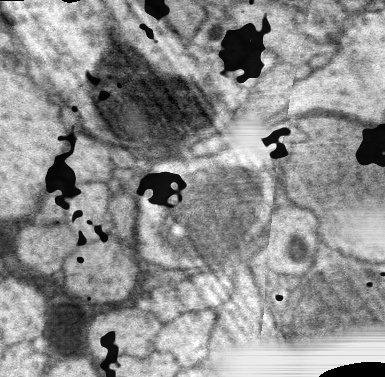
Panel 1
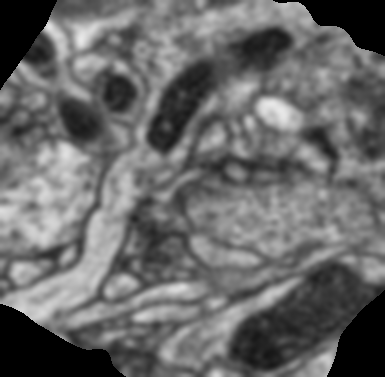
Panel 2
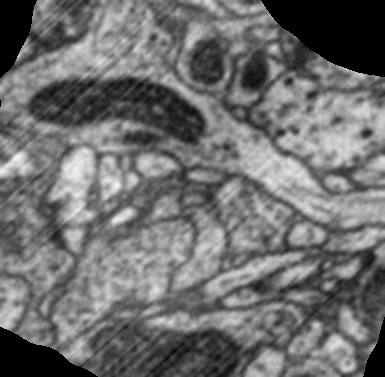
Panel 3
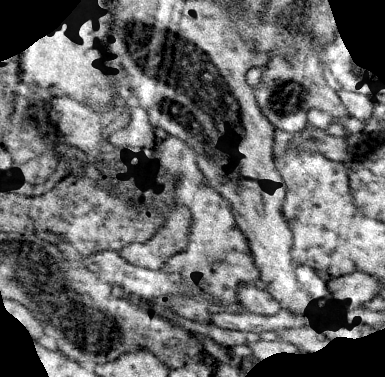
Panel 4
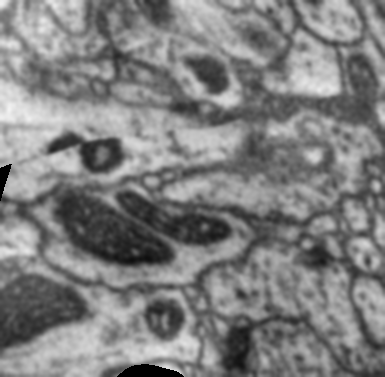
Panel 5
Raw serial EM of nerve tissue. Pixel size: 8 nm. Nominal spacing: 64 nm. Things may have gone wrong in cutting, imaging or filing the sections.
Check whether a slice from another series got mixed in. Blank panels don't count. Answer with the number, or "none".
1

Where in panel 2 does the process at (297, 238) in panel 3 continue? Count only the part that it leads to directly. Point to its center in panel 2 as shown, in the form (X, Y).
(115, 287)

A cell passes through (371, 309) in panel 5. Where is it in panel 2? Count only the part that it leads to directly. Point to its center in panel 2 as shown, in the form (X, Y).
(20, 274)

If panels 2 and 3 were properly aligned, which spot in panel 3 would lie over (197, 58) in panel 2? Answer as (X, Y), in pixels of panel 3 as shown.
(120, 80)

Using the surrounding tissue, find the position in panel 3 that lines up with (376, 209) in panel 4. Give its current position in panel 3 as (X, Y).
(348, 88)

